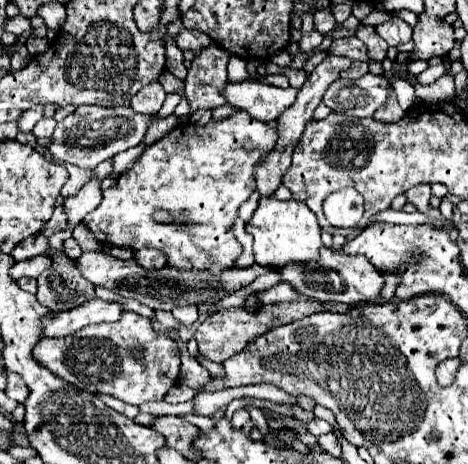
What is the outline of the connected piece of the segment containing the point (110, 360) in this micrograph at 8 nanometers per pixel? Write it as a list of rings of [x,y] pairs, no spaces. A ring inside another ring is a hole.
[[[122,312],[120,320],[110,324],[110,334],[106,338],[42,338],[34,350],[34,360],[48,368],[58,378],[68,384],[92,392],[108,394],[126,404],[140,406],[152,400],[164,400],[168,390],[178,384],[180,376],[180,350],[178,344],[168,334],[158,334],[152,330],[152,320],[138,316],[134,312]],[[134,348],[140,348],[140,354],[134,354]]]

